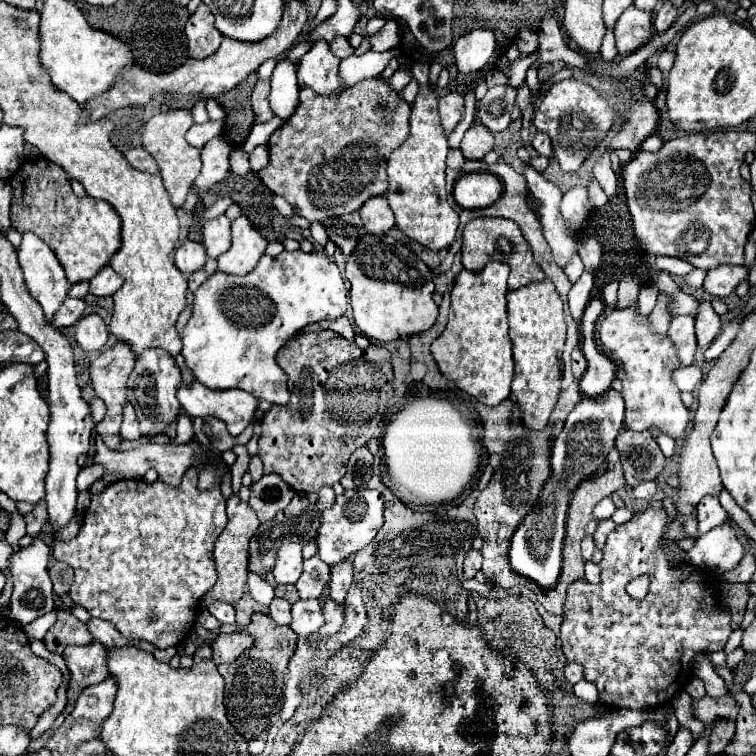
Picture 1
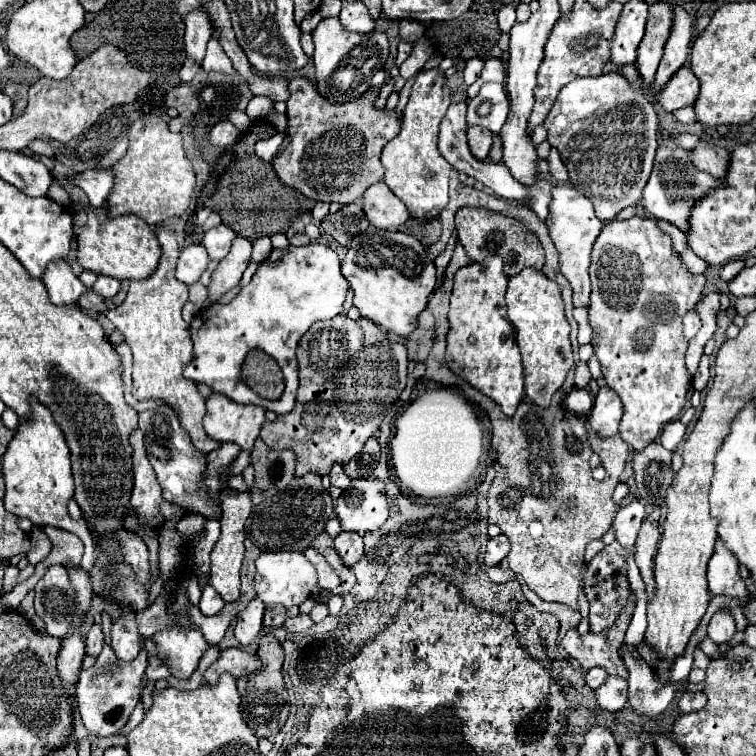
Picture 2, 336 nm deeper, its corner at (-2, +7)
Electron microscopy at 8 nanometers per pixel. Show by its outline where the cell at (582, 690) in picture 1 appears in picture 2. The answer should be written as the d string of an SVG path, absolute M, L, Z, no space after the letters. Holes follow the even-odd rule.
M607 676L607 680L595 690L597 704L607 712L617 712L627 702L627 682L615 676Z

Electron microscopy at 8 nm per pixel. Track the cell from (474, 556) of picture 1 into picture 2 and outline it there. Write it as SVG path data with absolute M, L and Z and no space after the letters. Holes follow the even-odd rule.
M499 534L495 538L489 538L487 544L487 554L485 554L485 564L487 566L497 566L510 550L510 544L505 535Z

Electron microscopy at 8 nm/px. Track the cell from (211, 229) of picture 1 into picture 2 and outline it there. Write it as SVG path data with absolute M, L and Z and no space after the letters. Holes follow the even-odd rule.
M221 224L221 226L215 226L215 228L207 230L203 234L203 242L201 244L207 248L211 260L223 260L227 256L229 248L231 248L233 238L235 238L235 232L229 226Z

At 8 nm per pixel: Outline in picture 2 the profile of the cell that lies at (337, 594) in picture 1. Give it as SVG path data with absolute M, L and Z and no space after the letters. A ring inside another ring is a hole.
M341 532L335 538L335 550L341 556L345 566L353 566L355 562L359 562L359 558L363 556L363 538L361 534L355 532Z

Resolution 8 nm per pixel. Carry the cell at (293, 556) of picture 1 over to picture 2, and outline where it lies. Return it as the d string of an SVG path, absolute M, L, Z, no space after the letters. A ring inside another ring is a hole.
M269 552L263 554L257 562L257 598L261 598L265 602L265 606L299 606L301 602L305 602L309 596L313 596L317 592L317 576L315 576L315 568L307 562L307 558L303 556L303 552Z

